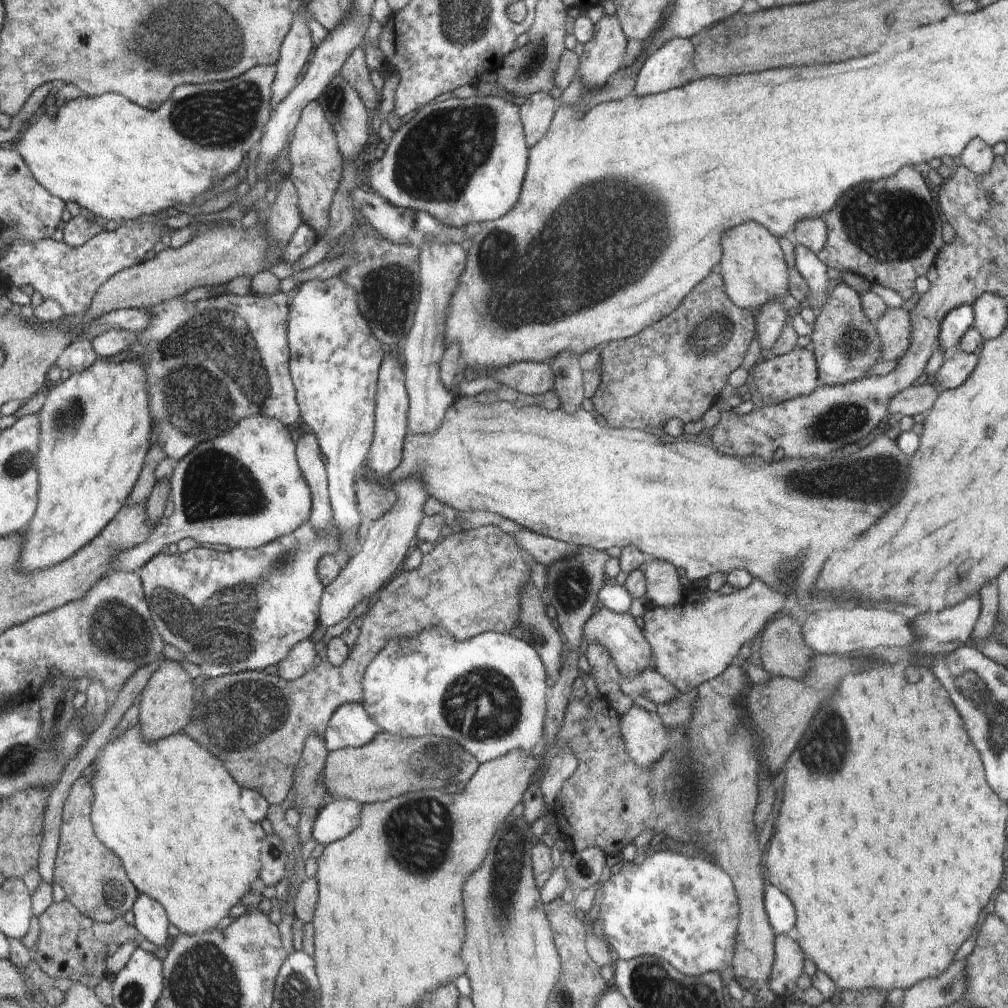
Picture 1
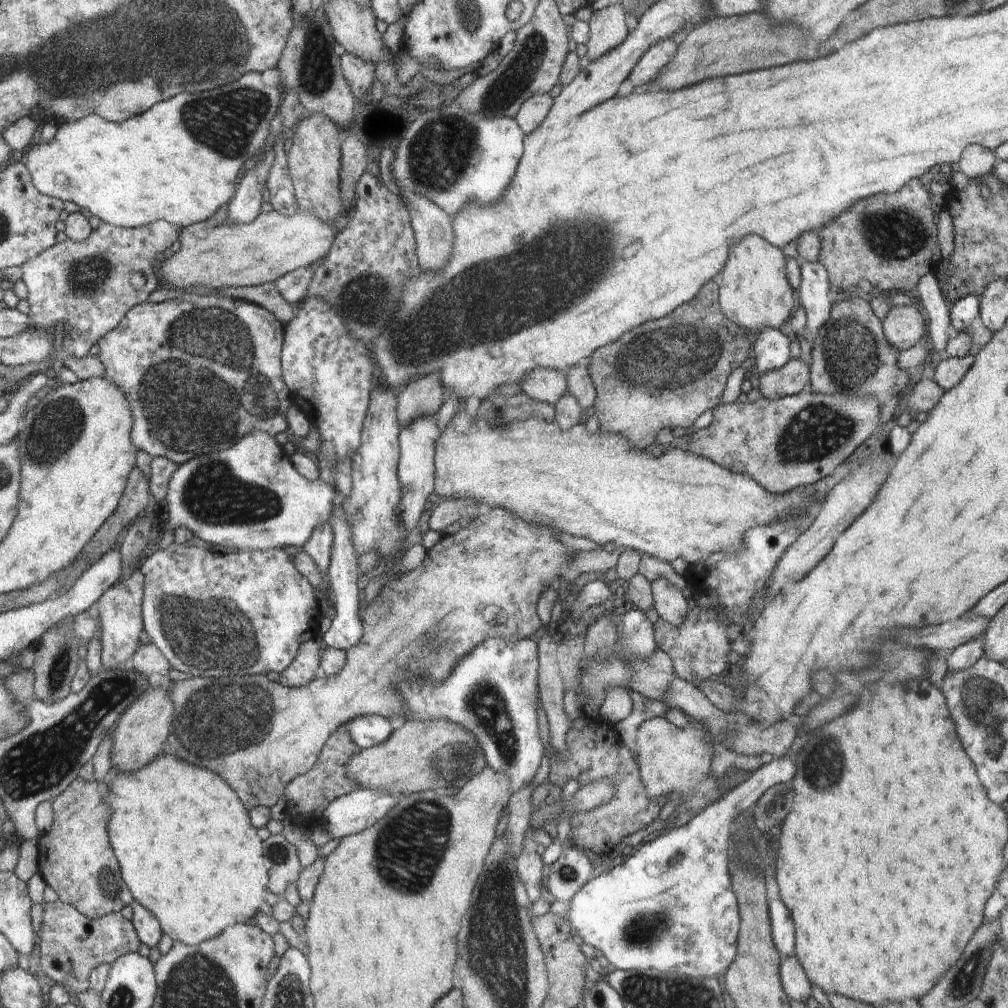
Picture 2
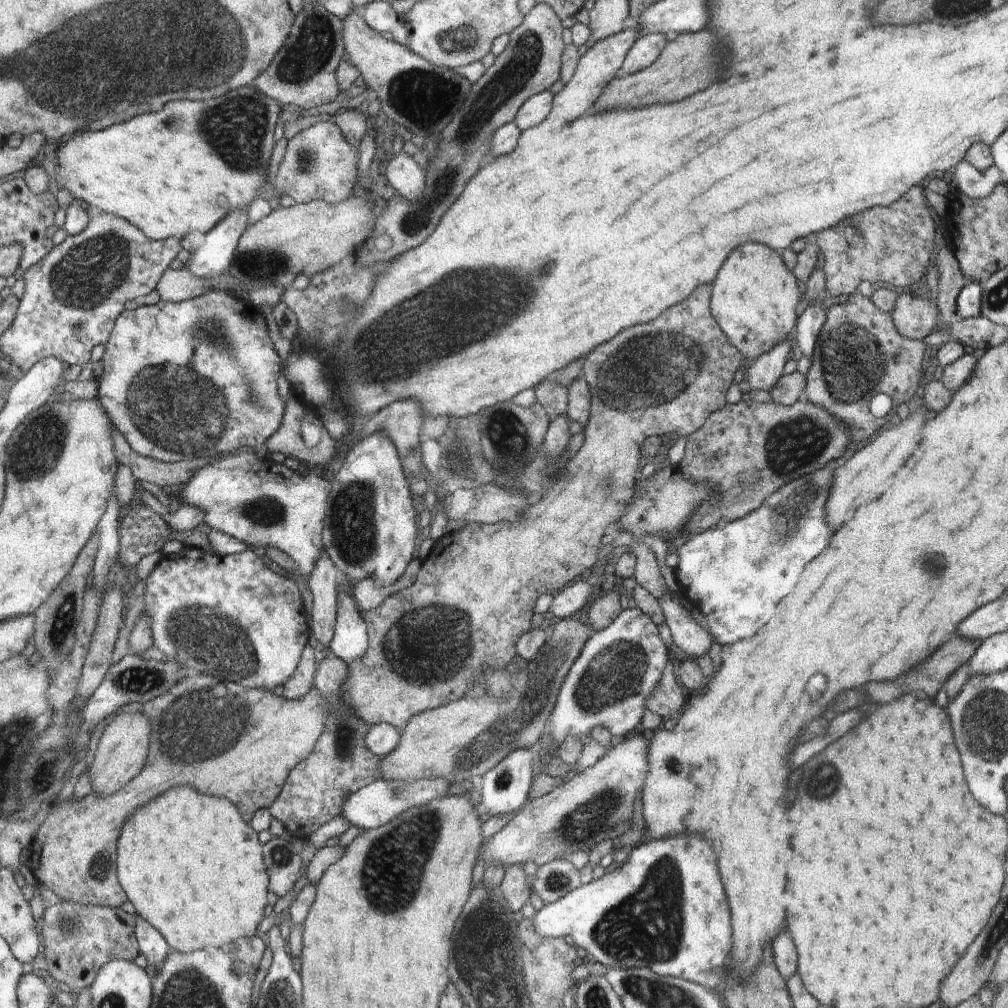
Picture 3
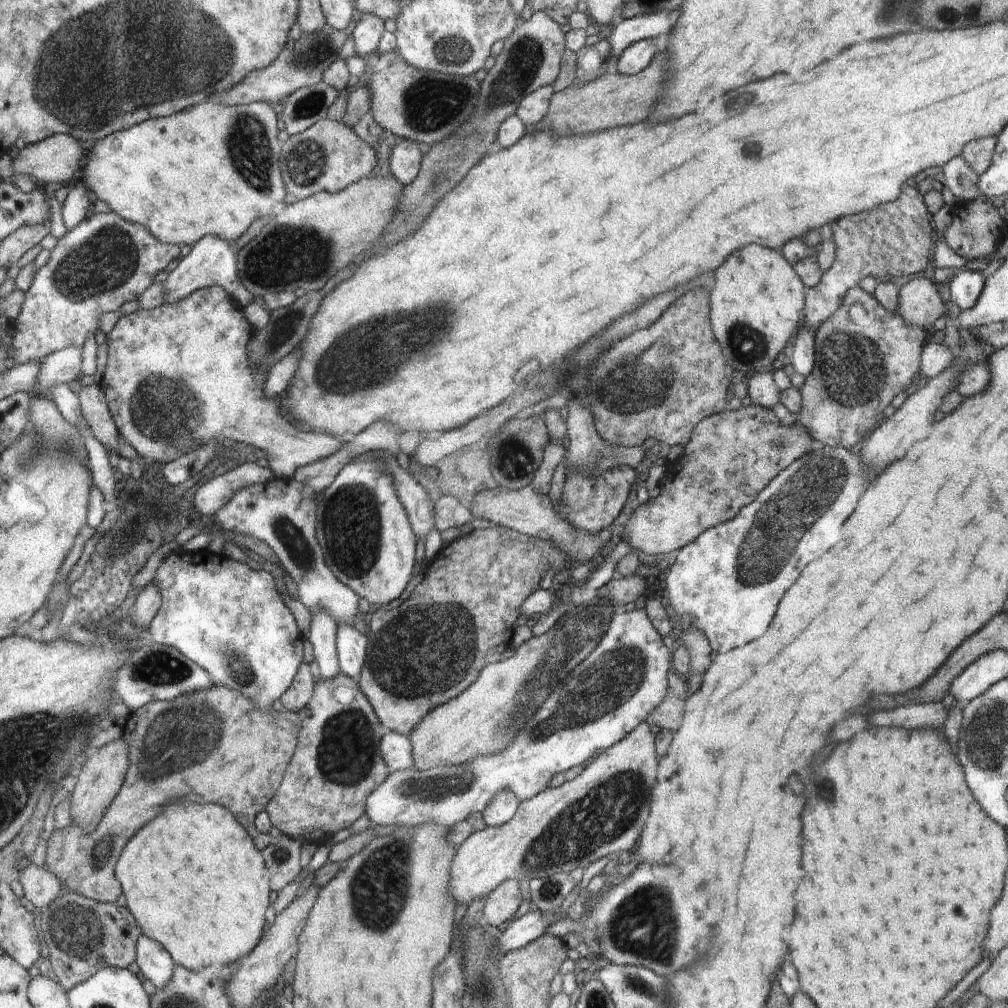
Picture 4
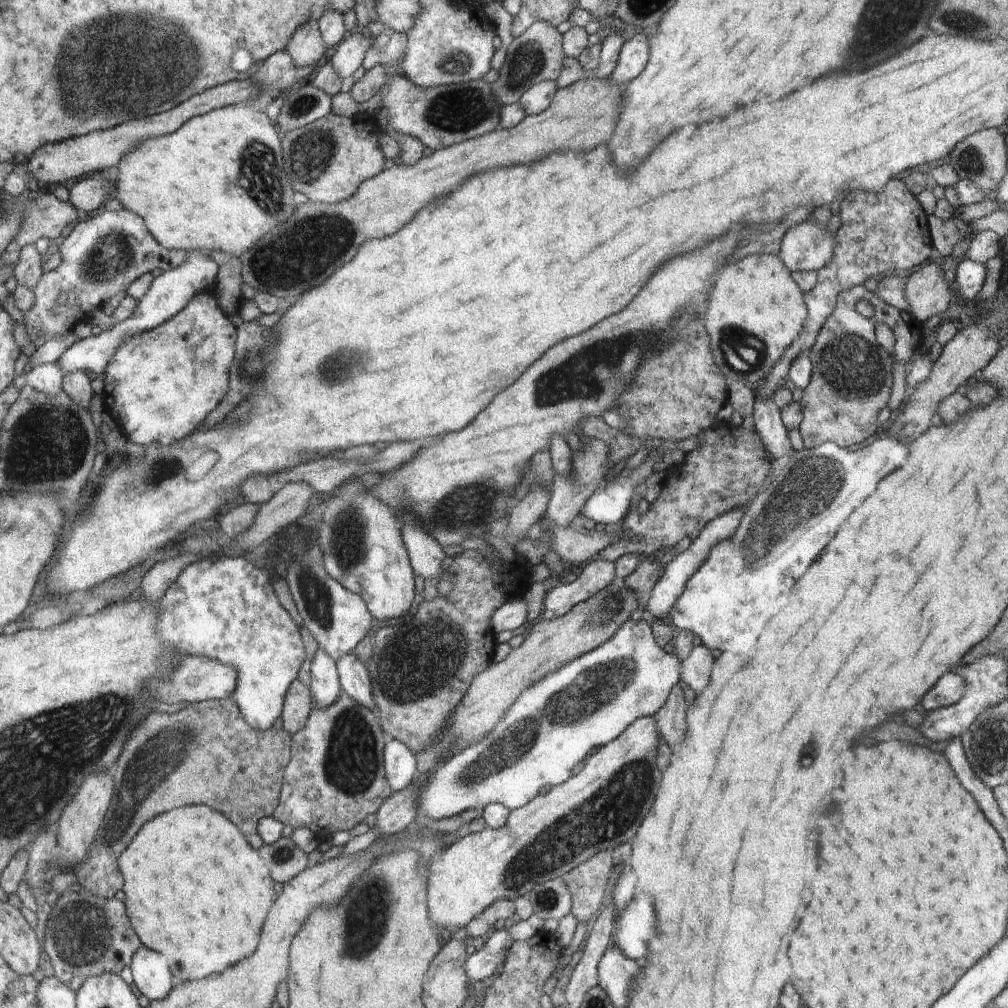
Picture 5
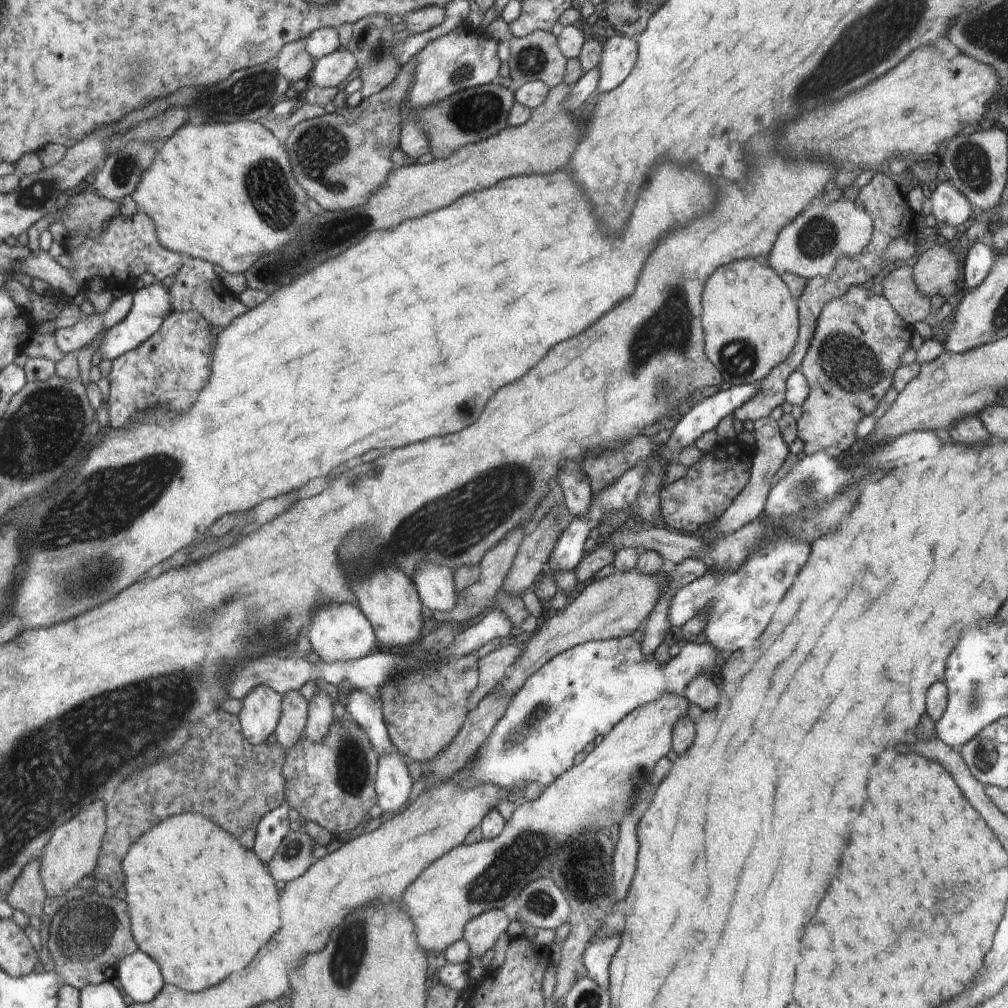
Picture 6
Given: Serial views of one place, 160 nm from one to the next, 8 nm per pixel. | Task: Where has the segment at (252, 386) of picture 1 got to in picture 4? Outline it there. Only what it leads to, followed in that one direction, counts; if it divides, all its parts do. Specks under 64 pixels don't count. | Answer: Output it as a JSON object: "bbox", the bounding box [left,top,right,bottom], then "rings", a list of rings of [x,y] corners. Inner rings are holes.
{"bbox":[100,285,343,479],"rings":[[[217,285],[196,290],[174,304],[122,315],[116,322],[107,334],[107,364],[100,387],[117,393],[119,400],[108,400],[108,412],[119,435],[137,450],[148,468],[155,462],[166,464],[176,460],[202,444],[234,442],[264,451],[265,461],[270,460],[270,468],[276,477],[289,479],[300,467],[322,460],[342,448],[343,438],[314,430],[300,432],[284,420],[278,404],[281,395],[269,397],[265,393],[270,372],[249,367],[249,343],[254,330],[256,328],[245,315],[244,307],[226,289]]]}

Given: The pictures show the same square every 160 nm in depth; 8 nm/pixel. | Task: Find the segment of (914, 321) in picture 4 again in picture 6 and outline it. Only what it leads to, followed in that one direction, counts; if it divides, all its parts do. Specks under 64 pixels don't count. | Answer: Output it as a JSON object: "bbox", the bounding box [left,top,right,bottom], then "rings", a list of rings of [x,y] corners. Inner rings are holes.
{"bbox":[910,246,960,298],"rings":[[[922,246],[920,255],[910,262],[920,294],[928,298],[952,296],[960,280],[956,260],[956,254],[948,246]]]}

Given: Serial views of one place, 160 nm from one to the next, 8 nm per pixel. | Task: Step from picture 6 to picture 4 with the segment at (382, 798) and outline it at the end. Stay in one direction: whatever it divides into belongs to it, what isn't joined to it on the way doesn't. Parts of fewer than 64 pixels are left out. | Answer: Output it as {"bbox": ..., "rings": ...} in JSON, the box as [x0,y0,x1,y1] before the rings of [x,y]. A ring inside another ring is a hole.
{"bbox":[379,730,413,771],"rings":[[[388,730],[383,734],[379,751],[390,771],[406,770],[413,766],[411,742],[406,735]]]}

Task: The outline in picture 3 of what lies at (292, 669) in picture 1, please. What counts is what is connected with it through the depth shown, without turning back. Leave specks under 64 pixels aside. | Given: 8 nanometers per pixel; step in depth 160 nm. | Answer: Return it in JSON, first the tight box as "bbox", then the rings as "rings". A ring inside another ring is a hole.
{"bbox":[282,645,316,700],"rings":[[[308,645],[303,651],[300,664],[296,667],[295,674],[286,682],[283,682],[282,694],[288,699],[298,700],[306,696],[315,685],[314,670],[316,668],[316,656],[314,656],[314,647]]]}

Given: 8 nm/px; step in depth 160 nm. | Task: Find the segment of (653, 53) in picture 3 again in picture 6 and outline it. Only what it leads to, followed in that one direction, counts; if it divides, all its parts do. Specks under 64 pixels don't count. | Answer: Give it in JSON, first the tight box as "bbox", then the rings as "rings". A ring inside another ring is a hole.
{"bbox":[597,30,638,92],"rings":[[[610,30],[598,64],[600,79],[597,90],[611,92],[623,84],[635,69],[638,57],[638,42],[635,38]]]}

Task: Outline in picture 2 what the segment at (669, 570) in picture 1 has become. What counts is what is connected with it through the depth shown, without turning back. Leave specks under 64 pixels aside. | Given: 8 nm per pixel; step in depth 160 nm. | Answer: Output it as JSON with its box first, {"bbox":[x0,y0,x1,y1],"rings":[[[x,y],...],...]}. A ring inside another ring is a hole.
{"bbox":[651,577,689,625],"rings":[[[658,577],[651,582],[653,607],[659,616],[670,624],[679,625],[689,609],[681,587],[674,586],[667,578]]]}

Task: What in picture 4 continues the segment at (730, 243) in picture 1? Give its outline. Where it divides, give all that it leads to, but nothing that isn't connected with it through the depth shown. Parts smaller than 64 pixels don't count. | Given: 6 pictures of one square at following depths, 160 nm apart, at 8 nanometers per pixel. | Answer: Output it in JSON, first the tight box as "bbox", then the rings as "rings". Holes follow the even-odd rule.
{"bbox":[709,244,805,378],"rings":[[[750,244],[748,248],[740,248],[736,256],[728,256],[728,264],[724,264],[720,272],[714,271],[714,274],[714,281],[709,287],[711,324],[728,364],[738,372],[744,372],[747,378],[768,370],[766,366],[778,356],[782,348],[786,349],[792,326],[796,330],[802,320],[805,284],[800,282],[799,273],[779,250]]]}

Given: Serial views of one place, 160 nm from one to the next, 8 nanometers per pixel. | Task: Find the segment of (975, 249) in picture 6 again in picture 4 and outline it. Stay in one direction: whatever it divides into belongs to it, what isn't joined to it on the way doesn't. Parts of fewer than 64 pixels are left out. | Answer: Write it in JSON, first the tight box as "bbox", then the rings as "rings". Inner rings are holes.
{"bbox":[949,272,986,312],"rings":[[[958,272],[949,282],[955,312],[970,311],[975,307],[980,293],[986,286],[986,277],[979,272]]]}

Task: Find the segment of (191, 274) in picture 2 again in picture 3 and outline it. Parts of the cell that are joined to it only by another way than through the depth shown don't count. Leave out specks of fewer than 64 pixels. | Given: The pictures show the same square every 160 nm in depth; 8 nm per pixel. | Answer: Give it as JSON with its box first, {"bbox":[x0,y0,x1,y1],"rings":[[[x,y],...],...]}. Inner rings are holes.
{"bbox":[227,192,379,288],"rings":[[[363,192],[335,205],[314,199],[307,203],[296,203],[290,208],[272,209],[267,216],[246,227],[227,272],[247,287],[278,283],[288,288],[298,274],[311,278],[334,267],[346,255],[355,254],[360,246],[370,240],[379,207],[374,204],[370,192]]]}

